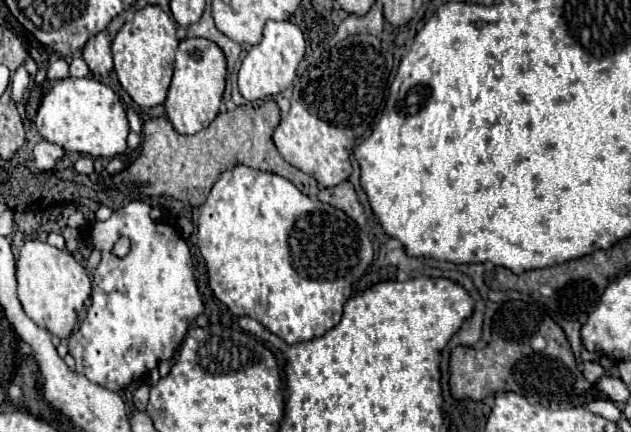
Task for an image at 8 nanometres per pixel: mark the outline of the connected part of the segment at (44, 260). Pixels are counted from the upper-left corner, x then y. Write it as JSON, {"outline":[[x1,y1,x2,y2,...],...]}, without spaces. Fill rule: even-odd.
{"outline":[[28,240,22,244,16,260,16,278,18,278,18,300,28,318,38,326,50,330,60,338,66,338,76,326,76,316,90,296,90,278,88,272,76,262,76,258,66,252,50,246,48,242]]}

